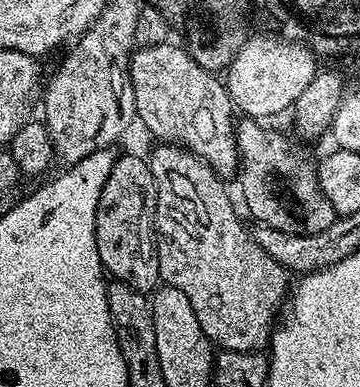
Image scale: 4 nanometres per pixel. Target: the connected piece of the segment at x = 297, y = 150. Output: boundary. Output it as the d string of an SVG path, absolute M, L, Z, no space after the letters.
M248 116L242 117L235 126L241 198L250 216L254 223L279 228L279 232L323 232L323 228L328 228L339 215L331 208L331 200L323 196L323 188L319 188L318 159L313 158L303 143L269 126L272 125Z

